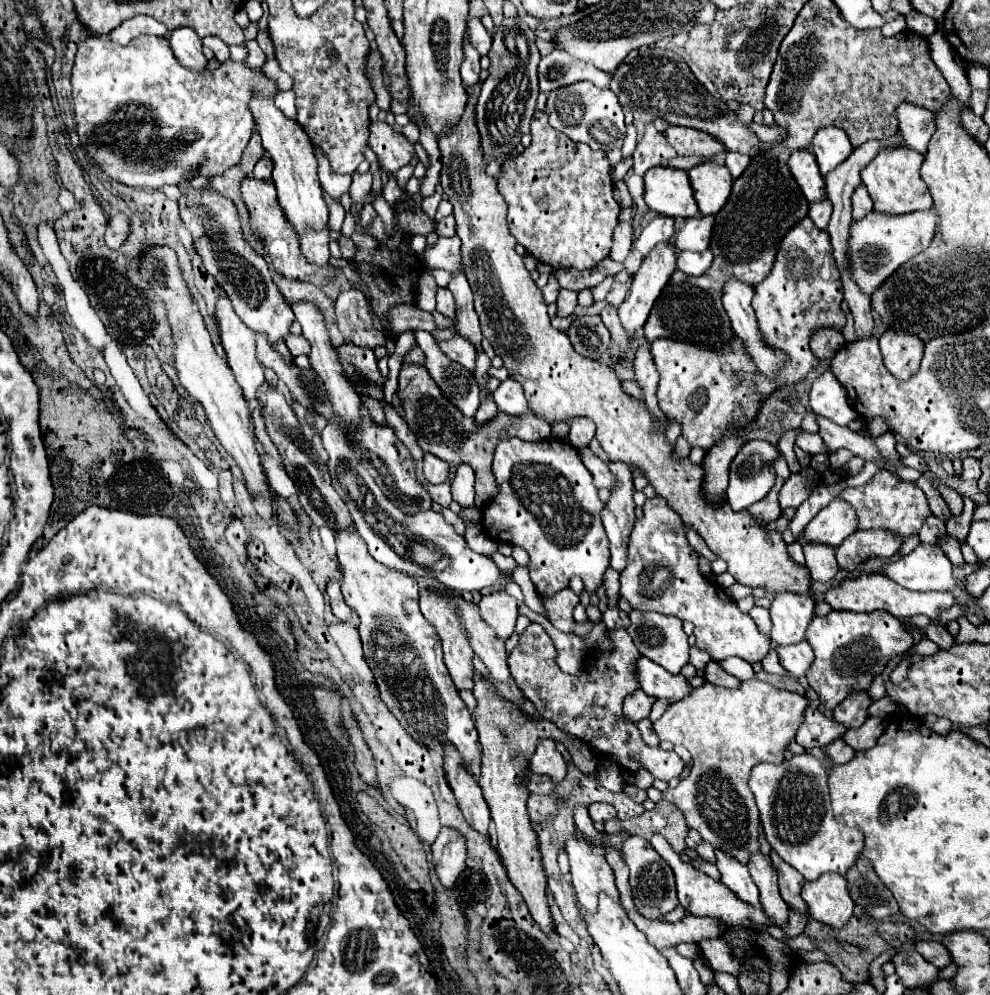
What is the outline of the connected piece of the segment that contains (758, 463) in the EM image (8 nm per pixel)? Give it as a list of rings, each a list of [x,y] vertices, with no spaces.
[[[748,440],[730,466],[730,486],[726,490],[732,510],[744,510],[762,500],[774,484],[774,458],[778,450],[766,440]]]

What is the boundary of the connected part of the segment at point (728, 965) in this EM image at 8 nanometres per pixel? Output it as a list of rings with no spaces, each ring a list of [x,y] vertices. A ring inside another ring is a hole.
[[[724,938],[702,940],[700,948],[702,948],[702,954],[708,960],[712,970],[728,972],[728,974],[738,976],[738,972],[740,972],[740,960],[732,958],[732,948],[726,944]]]

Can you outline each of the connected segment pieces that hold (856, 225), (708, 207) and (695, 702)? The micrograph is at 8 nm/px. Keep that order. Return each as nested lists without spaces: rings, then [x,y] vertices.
[[[934,208],[910,212],[902,216],[870,212],[866,214],[866,218],[852,222],[848,246],[850,246],[854,282],[866,294],[872,294],[898,266],[912,260],[916,254],[920,254],[924,248],[930,246],[936,226],[938,226],[938,214]]]
[[[708,160],[694,166],[688,172],[688,176],[690,176],[690,184],[700,212],[704,216],[720,212],[732,188],[732,176],[728,168]]]
[[[758,678],[746,680],[734,690],[704,682],[688,698],[670,704],[668,710],[654,722],[654,730],[662,742],[680,744],[692,754],[690,774],[676,788],[664,790],[662,800],[672,802],[684,814],[688,828],[696,830],[702,836],[702,840],[710,842],[718,850],[724,850],[724,854],[732,854],[732,858],[748,866],[750,858],[760,852],[760,818],[754,794],[748,788],[750,770],[754,764],[778,764],[784,760],[784,752],[788,750],[788,744],[794,742],[794,734],[800,728],[800,722],[804,720],[806,708],[806,696],[794,694],[790,690],[780,690]]]

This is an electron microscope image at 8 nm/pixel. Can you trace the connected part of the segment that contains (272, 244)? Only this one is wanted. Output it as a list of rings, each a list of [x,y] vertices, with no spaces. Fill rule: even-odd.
[[[254,176],[242,178],[240,184],[240,194],[242,200],[248,208],[250,214],[250,226],[252,226],[252,234],[264,244],[264,258],[270,262],[270,266],[274,268],[274,272],[282,274],[284,278],[292,278],[292,280],[304,280],[304,282],[312,282],[316,286],[326,284],[332,276],[334,276],[334,268],[328,264],[324,268],[318,268],[310,262],[306,262],[306,258],[300,252],[300,242],[296,232],[290,228],[282,208],[278,206],[276,200],[276,188],[272,186],[272,182],[268,180],[258,180]]]

